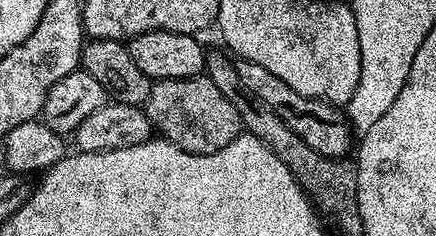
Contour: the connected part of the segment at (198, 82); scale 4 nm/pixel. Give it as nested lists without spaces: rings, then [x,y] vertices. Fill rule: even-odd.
[[[205,75],[154,81],[144,106],[151,126],[165,140],[189,153],[215,153],[243,136],[242,120],[230,100]]]

